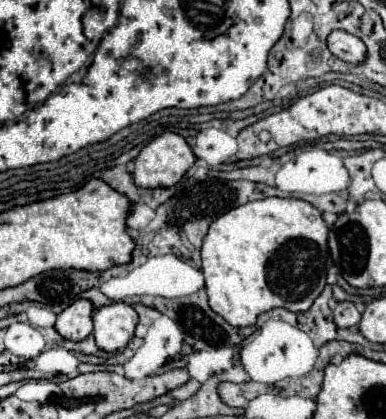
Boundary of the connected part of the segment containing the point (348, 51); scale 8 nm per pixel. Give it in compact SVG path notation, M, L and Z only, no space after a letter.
M332 30L328 34L328 50L350 64L360 64L366 58L364 42L346 30Z

